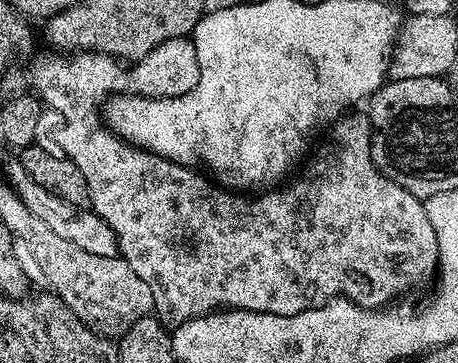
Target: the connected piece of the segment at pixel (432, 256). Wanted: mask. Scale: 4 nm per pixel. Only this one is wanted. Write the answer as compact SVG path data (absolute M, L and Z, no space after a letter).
M186 36L170 38L166 42L162 42L162 46L150 50L150 54L146 54L131 66L125 66L118 62L114 56L105 56L98 52L84 50L79 54L69 55L63 64L52 64L52 68L48 68L48 64L35 63L30 68L30 80L40 80L40 88L44 88L44 94L39 99L42 100L48 96L48 100L52 100L52 106L56 104L54 110L58 110L58 114L62 114L64 127L60 129L60 145L68 160L74 162L74 166L78 166L78 170L82 170L82 178L86 178L88 204L93 212L97 212L108 223L110 230L114 230L120 259L130 266L130 270L134 270L134 274L138 274L142 278L142 282L146 282L146 286L150 286L152 307L161 324L165 326L181 324L183 320L192 320L195 316L206 316L213 310L243 310L293 316L340 297L345 300L353 300L354 303L360 304L364 308L382 308L393 303L397 298L403 297L400 295L407 288L416 288L419 284L426 283L428 279L429 283L437 275L440 266L438 238L434 234L434 226L430 226L430 218L426 218L424 200L410 194L410 190L398 186L398 182L386 178L386 174L382 174L378 170L378 166L372 160L372 122L363 111L349 111L331 125L330 131L327 133L327 135L329 134L328 141L317 150L316 157L305 166L304 173L293 184L285 183L275 190L253 195L256 196L253 200L248 197L251 195L225 190L221 185L209 179L207 175L186 168L182 164L175 164L173 160L155 156L152 152L148 152L144 148L137 148L136 145L128 143L127 140L121 140L113 132L108 131L108 126L104 123L102 115L102 101L113 94L131 92L134 96L181 96L194 90L200 77L200 67L196 61L197 45L191 43L193 41Z

